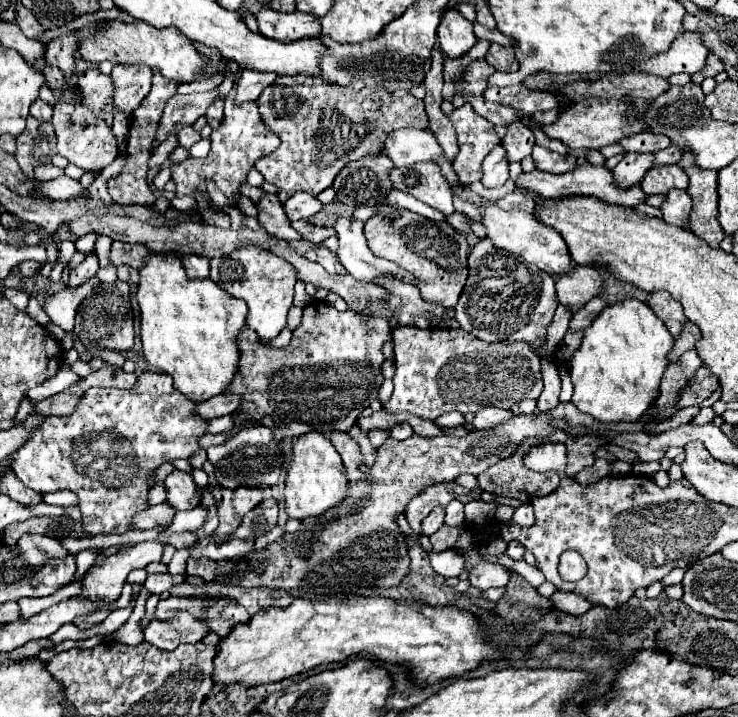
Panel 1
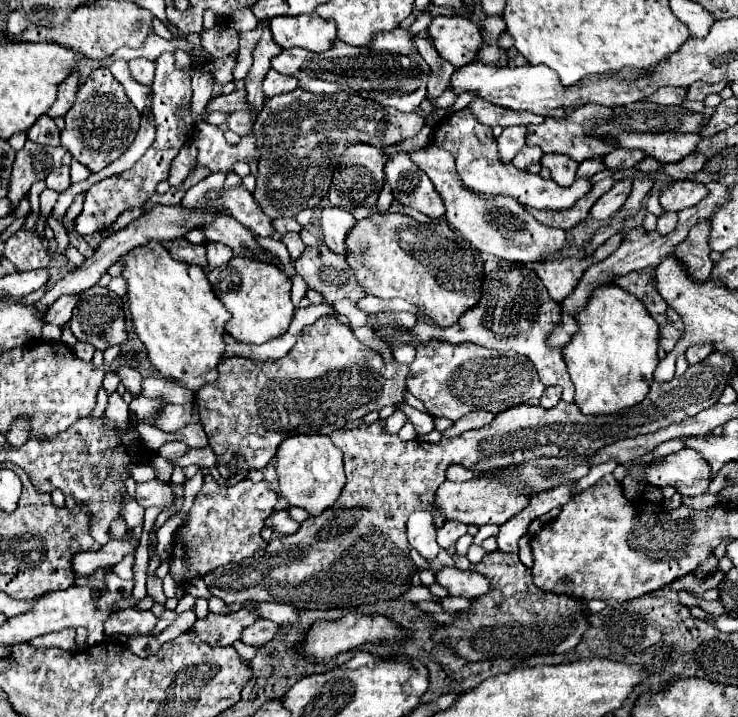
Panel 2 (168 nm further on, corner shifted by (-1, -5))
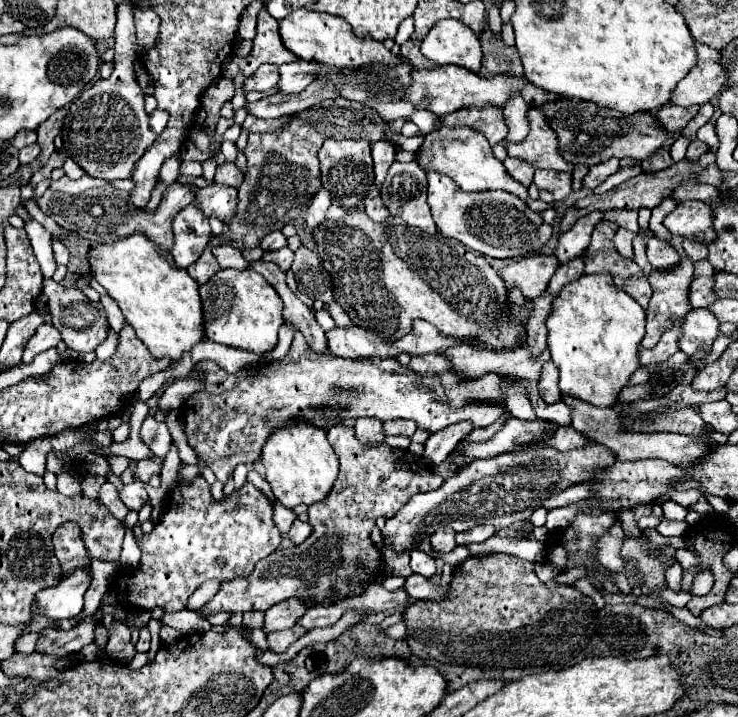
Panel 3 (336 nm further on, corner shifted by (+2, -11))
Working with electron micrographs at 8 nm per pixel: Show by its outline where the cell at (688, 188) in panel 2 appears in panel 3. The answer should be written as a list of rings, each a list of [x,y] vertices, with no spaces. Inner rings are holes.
[[[702,201],[678,203],[676,209],[670,215],[666,215],[664,225],[670,233],[684,237],[684,239],[694,239],[694,241],[700,241],[706,245],[716,241],[710,205],[706,205]]]

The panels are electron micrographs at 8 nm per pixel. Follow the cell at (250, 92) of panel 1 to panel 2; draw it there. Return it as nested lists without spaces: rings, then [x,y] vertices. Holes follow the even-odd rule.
[[[269,69],[269,73],[265,75],[265,79],[261,83],[261,89],[263,89],[265,97],[269,99],[279,93],[287,93],[287,91],[297,89],[297,81],[295,81],[295,77],[287,77],[287,75],[281,75],[281,73],[275,73],[273,69]]]

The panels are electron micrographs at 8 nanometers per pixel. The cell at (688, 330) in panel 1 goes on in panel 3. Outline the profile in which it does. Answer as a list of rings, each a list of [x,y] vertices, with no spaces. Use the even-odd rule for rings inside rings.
[[[684,257],[680,265],[674,267],[672,271],[652,271],[648,281],[654,293],[646,309],[646,335],[640,343],[642,347],[652,349],[660,341],[664,331],[680,325],[686,319],[686,315],[692,311],[692,307],[688,307],[688,287],[692,283],[692,273],[694,273],[694,263],[688,257]]]

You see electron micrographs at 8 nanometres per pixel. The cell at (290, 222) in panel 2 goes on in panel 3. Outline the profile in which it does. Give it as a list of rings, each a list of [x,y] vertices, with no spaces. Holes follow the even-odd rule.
[[[272,231],[260,241],[262,251],[278,251],[282,247],[286,247],[286,237],[280,231]]]

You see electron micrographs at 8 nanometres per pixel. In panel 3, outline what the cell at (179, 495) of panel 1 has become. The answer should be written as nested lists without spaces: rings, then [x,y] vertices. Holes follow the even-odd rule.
[[[134,481],[134,483],[130,483],[130,485],[124,485],[122,491],[118,493],[118,497],[120,497],[120,501],[122,501],[128,509],[140,511],[140,507],[144,505],[148,493],[146,493],[146,489],[144,489],[144,483]]]

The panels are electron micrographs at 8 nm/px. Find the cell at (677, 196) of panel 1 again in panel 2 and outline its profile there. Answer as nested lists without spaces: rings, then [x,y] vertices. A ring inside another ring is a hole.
[[[663,211],[659,221],[657,221],[657,231],[661,235],[667,235],[675,229],[675,225],[677,225],[677,213],[675,211]]]

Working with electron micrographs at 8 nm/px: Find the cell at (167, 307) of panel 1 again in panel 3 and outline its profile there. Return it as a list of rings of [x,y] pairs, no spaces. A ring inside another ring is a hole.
[[[134,233],[110,245],[92,247],[88,251],[88,265],[92,277],[118,303],[126,321],[154,357],[160,359],[166,355],[172,361],[178,361],[182,353],[204,339],[196,281],[186,269],[170,265],[170,261],[160,255],[158,247],[142,233]]]

